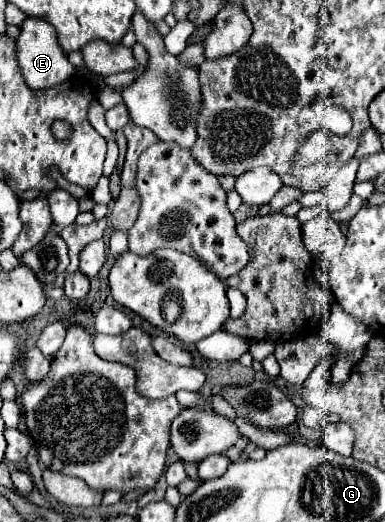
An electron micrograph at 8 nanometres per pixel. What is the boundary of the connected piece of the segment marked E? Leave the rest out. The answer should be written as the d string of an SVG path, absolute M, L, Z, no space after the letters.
M28 17L20 25L20 35L16 39L16 61L24 77L24 83L34 91L54 87L66 81L74 73L74 67L68 63L64 51L60 49L56 41L56 31L50 27L50 23L46 23L44 19L36 19L36 17Z

